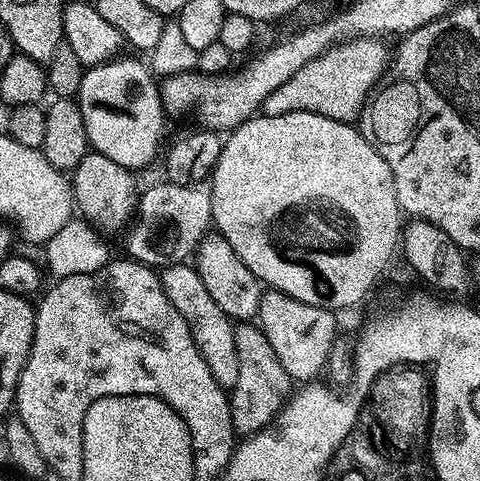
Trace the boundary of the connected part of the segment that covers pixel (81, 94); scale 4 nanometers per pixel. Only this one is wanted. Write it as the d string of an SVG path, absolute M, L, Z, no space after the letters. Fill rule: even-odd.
M115 57L83 70L76 102L84 117L91 148L127 169L154 159L162 139L162 92L149 66L138 59Z

